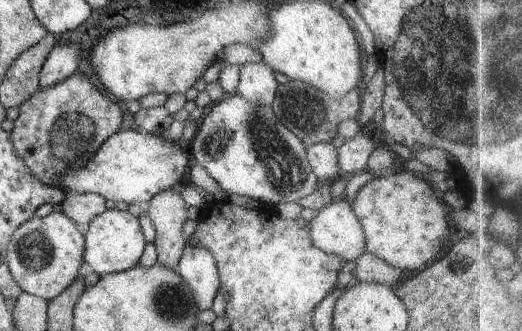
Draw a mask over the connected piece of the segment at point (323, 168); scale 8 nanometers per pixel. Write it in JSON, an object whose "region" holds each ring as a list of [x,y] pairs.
{"region":[[[331,143],[308,144],[306,154],[312,173],[319,183],[332,183],[342,175],[338,166],[337,149]]]}

